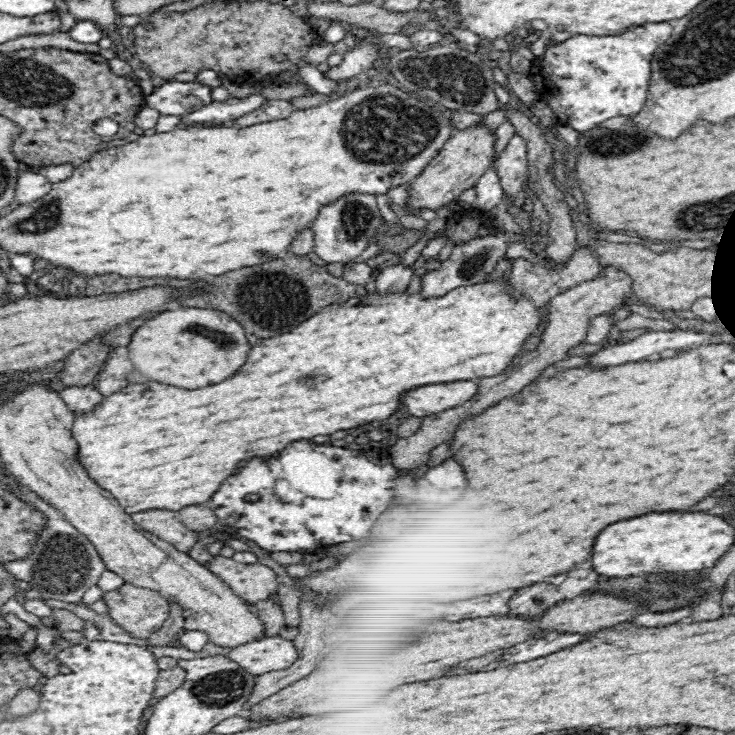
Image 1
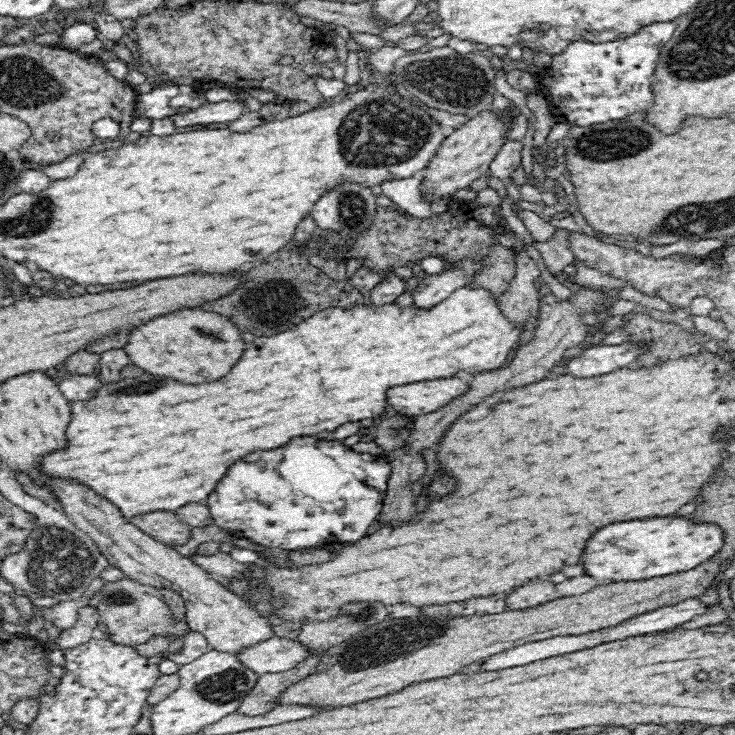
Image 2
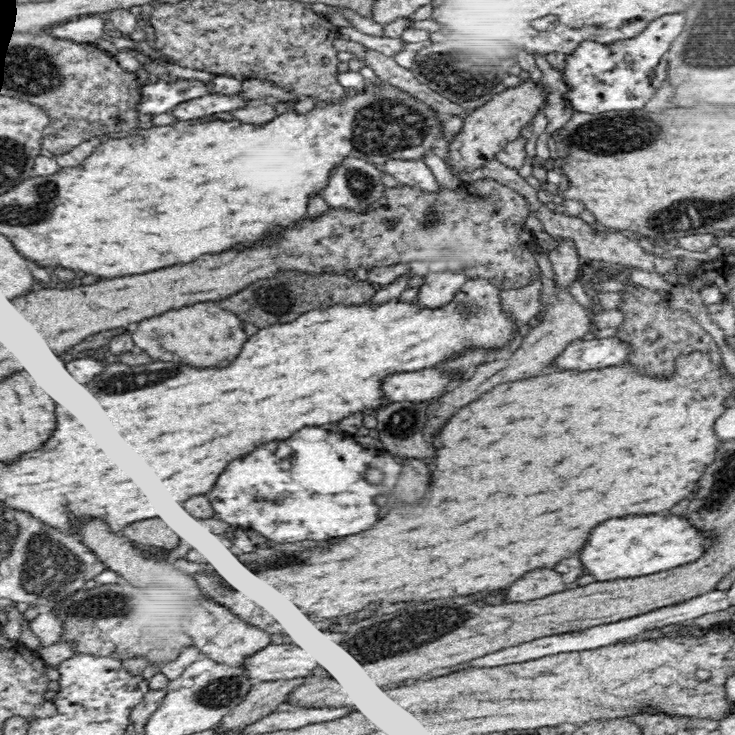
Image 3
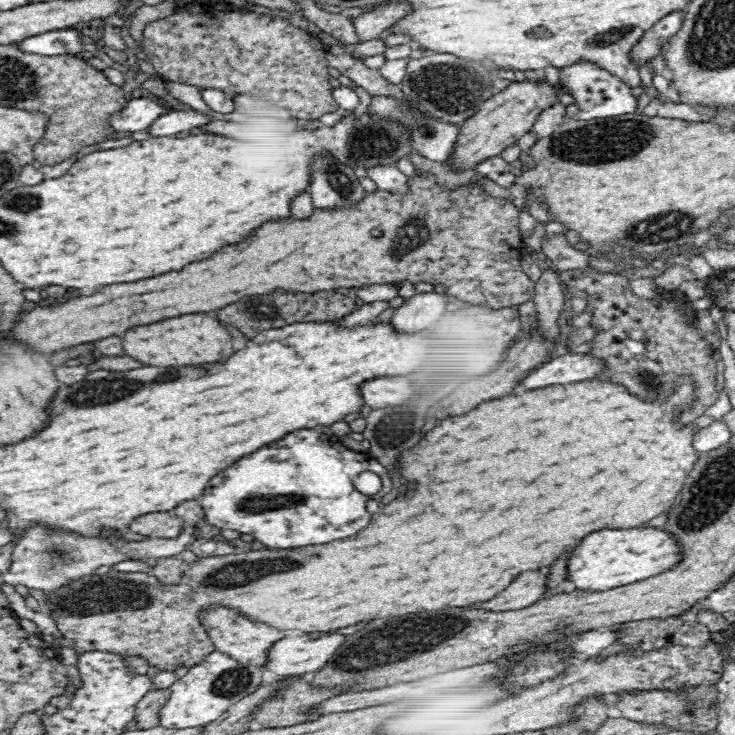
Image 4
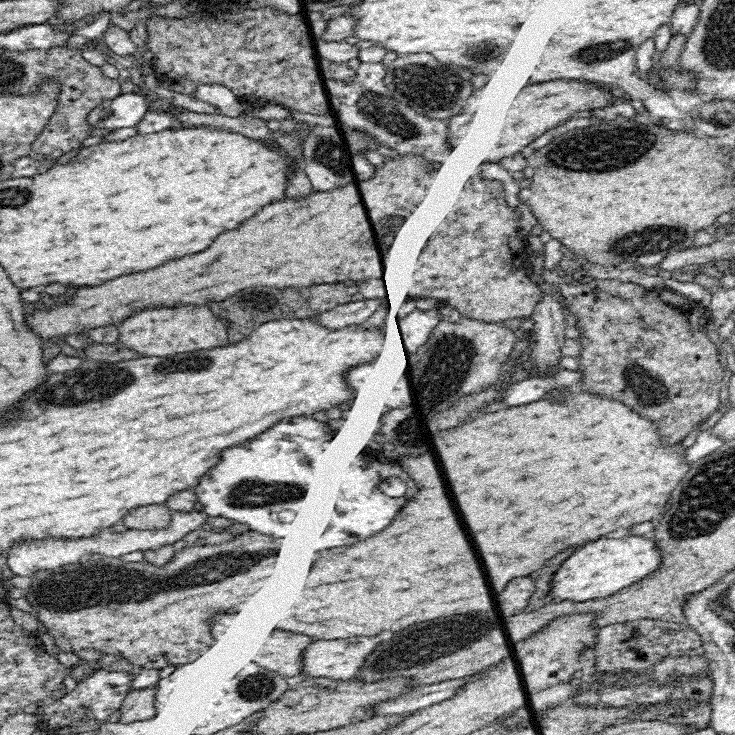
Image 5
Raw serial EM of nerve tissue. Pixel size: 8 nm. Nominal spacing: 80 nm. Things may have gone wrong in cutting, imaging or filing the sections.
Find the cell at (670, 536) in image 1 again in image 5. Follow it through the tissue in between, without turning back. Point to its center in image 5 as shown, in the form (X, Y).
(606, 566)

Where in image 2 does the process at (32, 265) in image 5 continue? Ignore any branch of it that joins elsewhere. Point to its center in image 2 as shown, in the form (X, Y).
(208, 200)

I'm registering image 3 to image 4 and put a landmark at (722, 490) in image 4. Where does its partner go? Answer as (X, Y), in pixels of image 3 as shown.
(733, 480)

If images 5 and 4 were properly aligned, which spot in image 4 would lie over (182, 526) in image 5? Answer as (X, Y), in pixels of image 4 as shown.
(188, 534)

